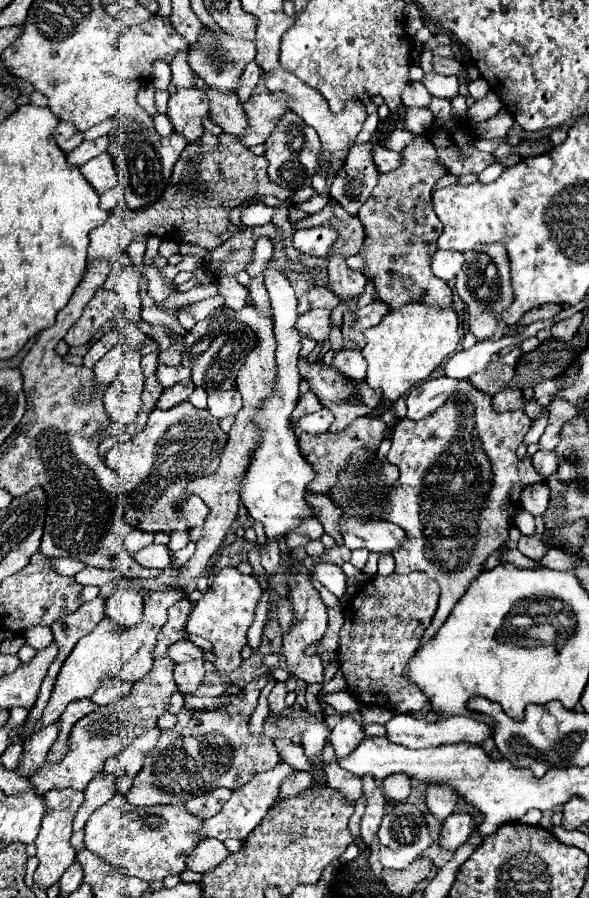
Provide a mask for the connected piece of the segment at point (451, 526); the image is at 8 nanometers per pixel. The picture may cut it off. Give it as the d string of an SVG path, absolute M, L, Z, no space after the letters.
M464 379L444 407L420 421L400 419L392 433L388 461L400 469L400 477L388 491L388 509L384 509L384 517L406 531L406 541L392 553L396 559L396 573L424 571L440 585L438 609L434 613L434 621L424 631L420 645L426 645L436 635L436 629L440 629L440 625L448 619L456 601L460 601L468 585L482 573L486 557L508 541L512 519L520 509L522 489L544 481L528 455L524 459L518 459L516 455L518 445L524 441L524 435L532 425L532 419L522 409L496 413L490 401L490 397L484 397L484 393L472 389L472 383Z

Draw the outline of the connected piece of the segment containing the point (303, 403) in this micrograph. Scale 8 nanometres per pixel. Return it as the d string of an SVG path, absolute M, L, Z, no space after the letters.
M308 391L300 401L298 401L298 405L296 405L296 409L292 411L292 415L290 415L290 427L294 429L296 427L296 421L300 419L300 417L304 417L304 415L310 415L310 413L314 413L314 411L320 411L322 409L322 405L320 405L320 401L316 401L316 395L312 393L312 391Z

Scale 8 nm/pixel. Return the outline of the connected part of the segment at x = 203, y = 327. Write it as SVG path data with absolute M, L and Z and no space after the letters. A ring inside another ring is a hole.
M222 307L210 313L204 321L196 323L184 337L184 351L182 351L182 365L190 367L192 371L192 381L196 387L202 387L206 393L212 393L214 389L218 391L228 391L236 387L236 369L242 367L246 361L246 355L254 351L258 339L254 331L232 319L232 309Z

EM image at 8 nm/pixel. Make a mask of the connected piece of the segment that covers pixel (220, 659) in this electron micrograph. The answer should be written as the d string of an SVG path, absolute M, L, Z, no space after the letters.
M224 567L208 587L208 591L202 595L202 599L194 605L186 631L190 635L200 635L214 645L216 655L216 671L218 673L230 673L240 667L242 657L240 651L248 643L246 633L254 621L254 609L258 605L258 599L262 595L262 589L258 581L252 575L242 575L236 567Z

